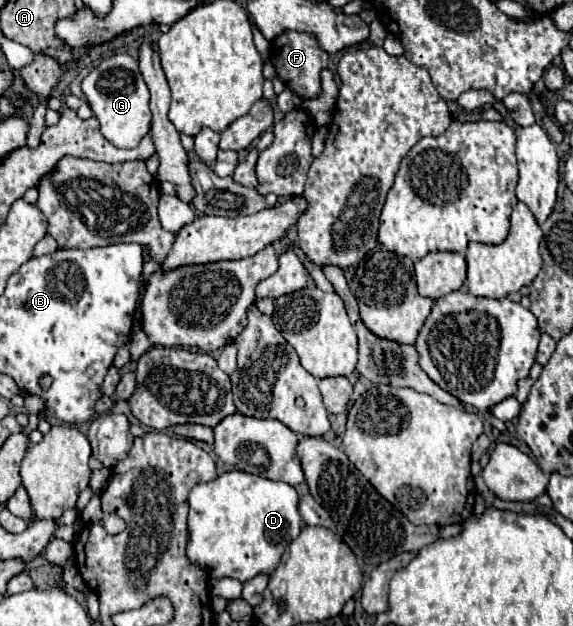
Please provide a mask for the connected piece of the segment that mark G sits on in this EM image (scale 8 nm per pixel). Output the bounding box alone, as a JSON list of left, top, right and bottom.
[83,53,151,149]

